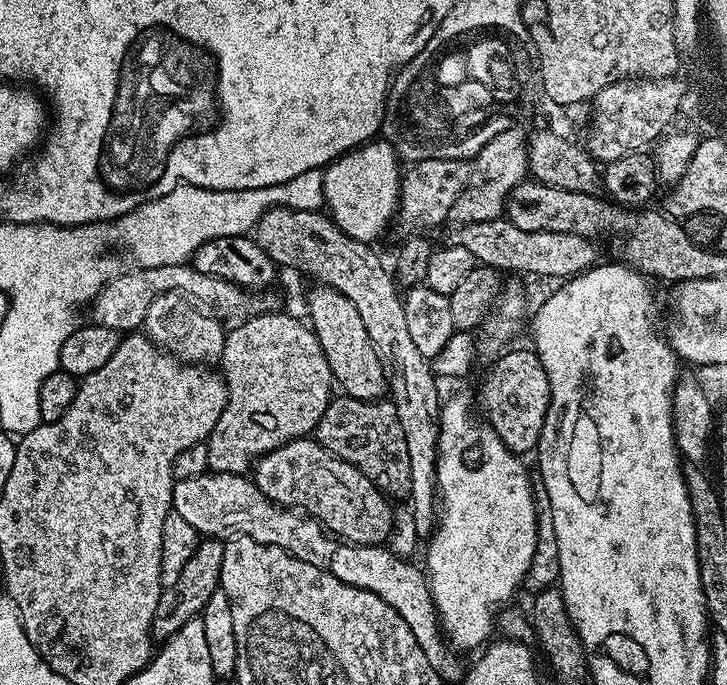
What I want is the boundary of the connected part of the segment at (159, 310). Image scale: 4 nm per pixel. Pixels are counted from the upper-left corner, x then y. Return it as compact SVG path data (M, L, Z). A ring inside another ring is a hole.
M167 292L150 302L143 331L148 339L177 360L182 360L185 364L212 366L219 361L222 354L226 328L211 312L189 300L187 296L178 292Z

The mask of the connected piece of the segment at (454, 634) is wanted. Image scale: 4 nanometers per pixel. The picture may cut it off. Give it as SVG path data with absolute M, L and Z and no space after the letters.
M452 396L443 401L440 409L440 437L438 438L438 454L436 455L436 490L438 493L439 512L436 517L436 526L431 533L428 544L428 566L426 565L427 580L433 604L439 616L440 627L446 635L447 641L458 650L460 648L476 648L489 643L488 635L496 624L496 611L503 604L508 604L516 596L524 575L532 568L532 559L536 556L536 543L540 540L540 524L536 521L536 500L532 497L532 480L528 477L528 468L523 464L517 453L511 452L494 434L494 430L475 411L468 412L468 400L464 396Z

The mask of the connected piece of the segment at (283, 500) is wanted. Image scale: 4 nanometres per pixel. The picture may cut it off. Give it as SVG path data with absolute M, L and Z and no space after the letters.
M312 438L291 440L268 452L254 464L258 490L275 504L307 513L332 536L349 544L383 545L394 527L394 508L350 462L338 458Z

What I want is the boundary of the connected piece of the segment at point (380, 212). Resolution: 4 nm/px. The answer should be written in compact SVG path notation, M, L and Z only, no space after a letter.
M373 138L359 148L345 152L323 169L327 215L350 238L376 242L388 219L397 215L401 175L402 161L383 138Z

